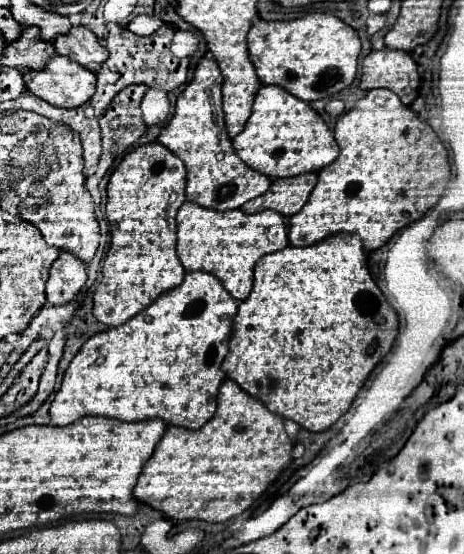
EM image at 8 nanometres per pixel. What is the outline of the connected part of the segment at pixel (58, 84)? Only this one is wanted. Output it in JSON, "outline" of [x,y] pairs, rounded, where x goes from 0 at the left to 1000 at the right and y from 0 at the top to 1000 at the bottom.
{"outline":[[[121,99],[91,128],[52,128],[56,161],[116,193],[172,193],[207,164],[207,135],[185,121]]]}

